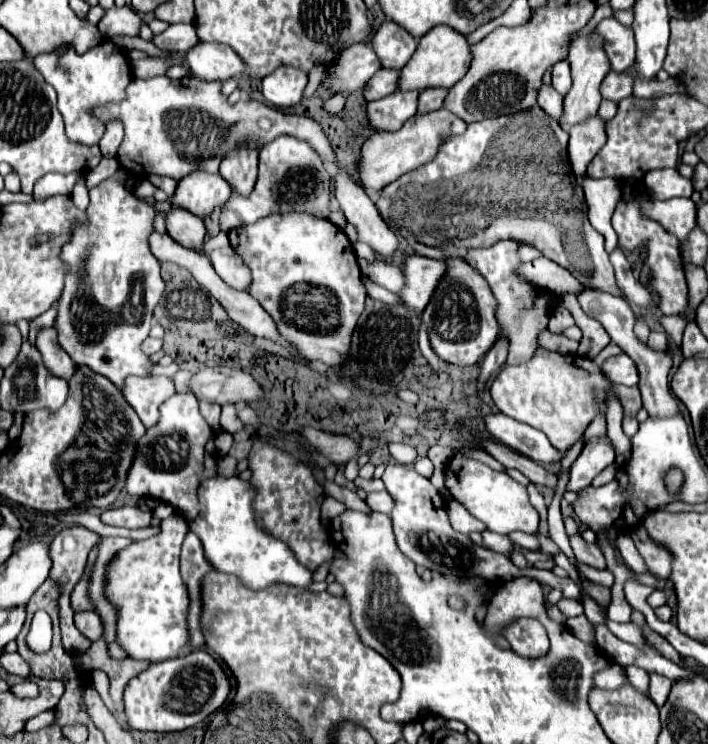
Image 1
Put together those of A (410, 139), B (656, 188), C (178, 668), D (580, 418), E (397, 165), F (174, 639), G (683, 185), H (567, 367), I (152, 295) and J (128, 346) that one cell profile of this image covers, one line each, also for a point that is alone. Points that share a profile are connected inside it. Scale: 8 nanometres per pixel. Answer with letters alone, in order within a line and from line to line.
A E
B G
C
D H
F
I J

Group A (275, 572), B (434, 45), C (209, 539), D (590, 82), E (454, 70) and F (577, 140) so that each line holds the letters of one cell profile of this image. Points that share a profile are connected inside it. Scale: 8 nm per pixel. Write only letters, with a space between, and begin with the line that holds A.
A C
B E
D
F

